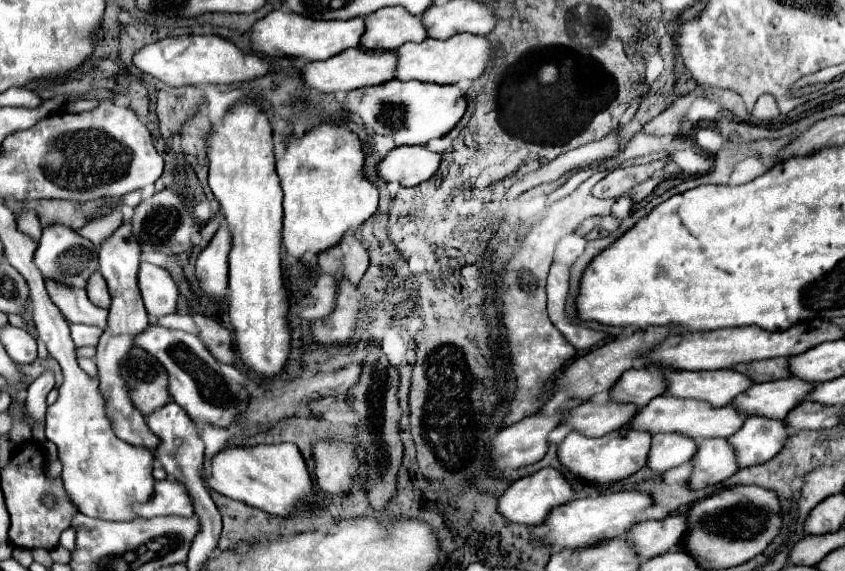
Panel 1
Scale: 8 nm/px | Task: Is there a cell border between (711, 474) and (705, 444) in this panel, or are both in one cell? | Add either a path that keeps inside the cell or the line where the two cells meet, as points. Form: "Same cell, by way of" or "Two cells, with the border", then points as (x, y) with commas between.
Same cell, by way of (711, 459)

